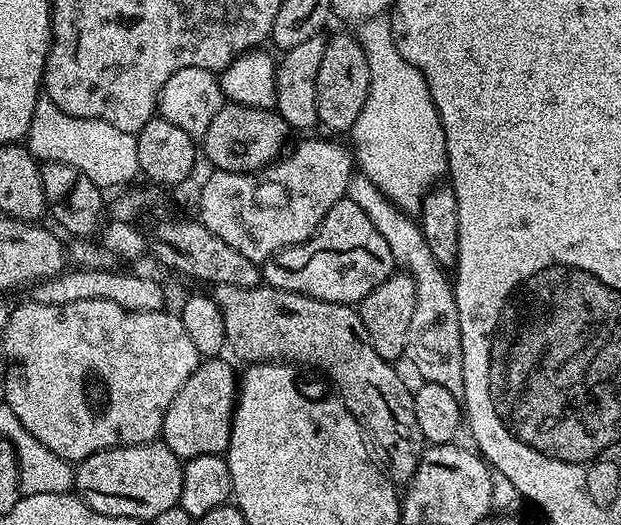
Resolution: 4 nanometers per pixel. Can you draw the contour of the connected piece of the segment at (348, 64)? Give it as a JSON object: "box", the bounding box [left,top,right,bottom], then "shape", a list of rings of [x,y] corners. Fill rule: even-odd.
{"box":[316,33,368,131],"shape":[[[353,33],[338,34],[327,41],[324,60],[320,60],[320,72],[316,72],[316,112],[318,121],[330,130],[353,131],[356,116],[368,100],[368,56]]]}

